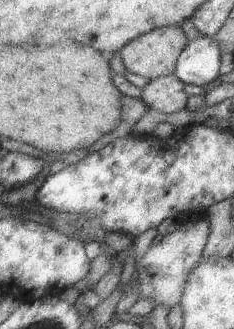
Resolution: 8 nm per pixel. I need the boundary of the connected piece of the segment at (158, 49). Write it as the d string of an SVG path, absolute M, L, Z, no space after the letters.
M162 26L131 39L124 48L119 49L119 56L126 70L151 80L174 73L178 55L187 42L180 26Z

